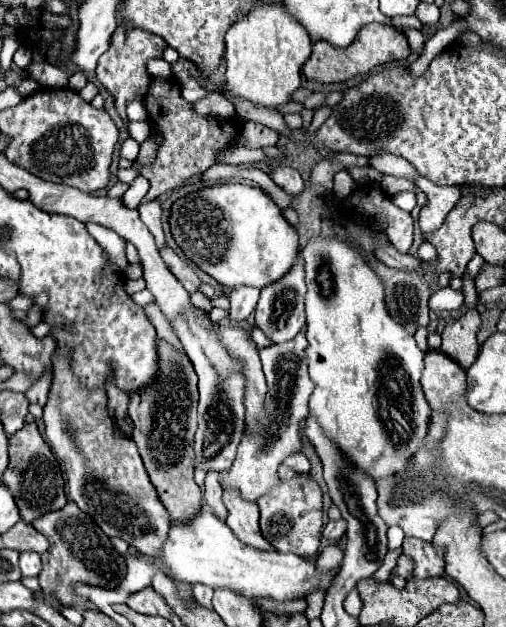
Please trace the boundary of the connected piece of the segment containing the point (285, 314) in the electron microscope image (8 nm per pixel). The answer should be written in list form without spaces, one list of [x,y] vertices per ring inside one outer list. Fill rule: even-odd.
[[[298,254],[296,264],[288,270],[288,276],[282,276],[276,280],[276,284],[268,284],[268,288],[262,288],[260,302],[256,306],[256,326],[272,340],[272,342],[286,342],[292,340],[306,324],[304,314],[304,296],[306,296],[306,284],[304,284],[304,260]]]

